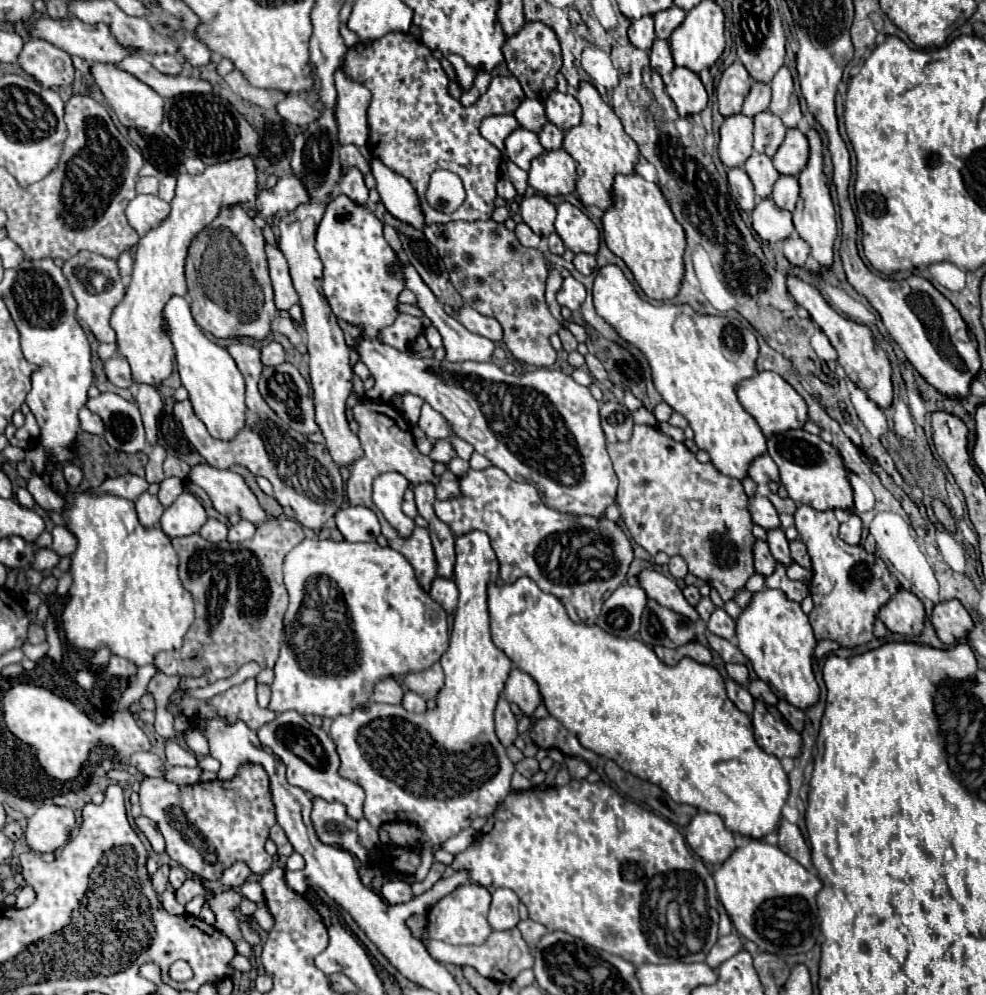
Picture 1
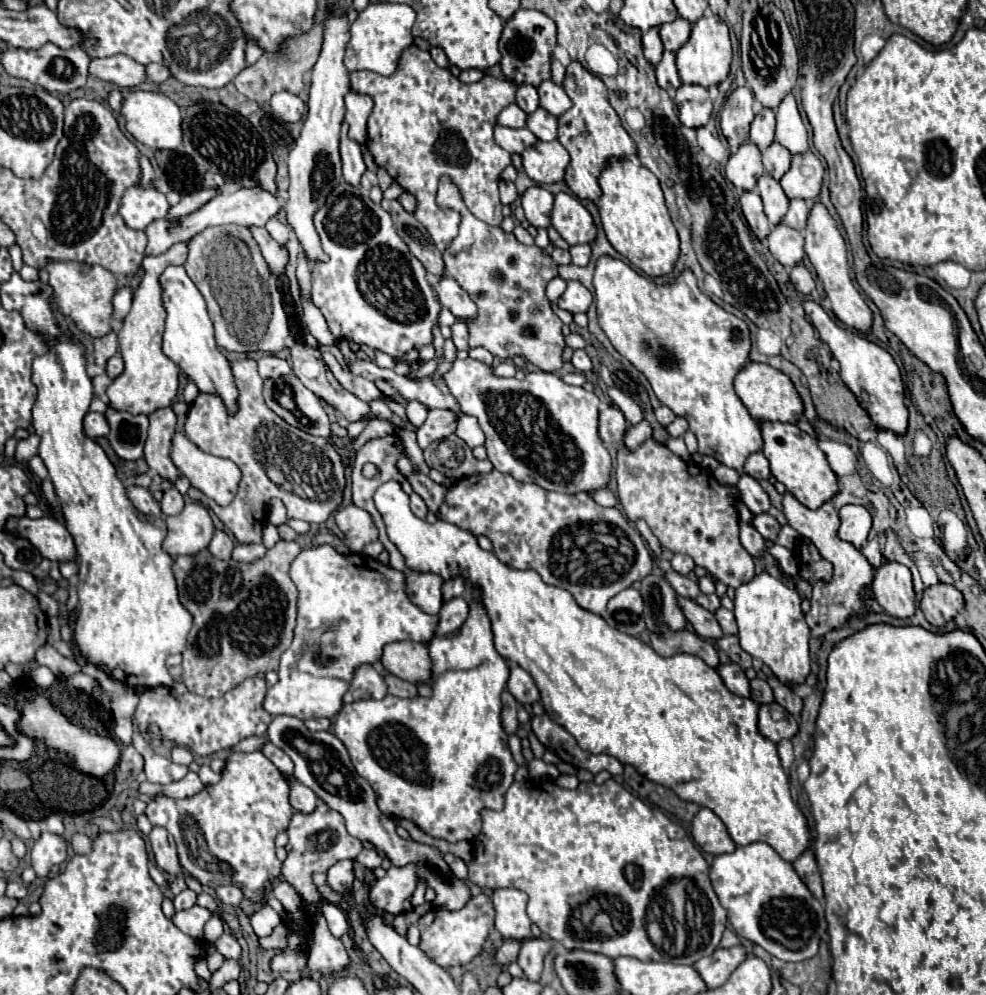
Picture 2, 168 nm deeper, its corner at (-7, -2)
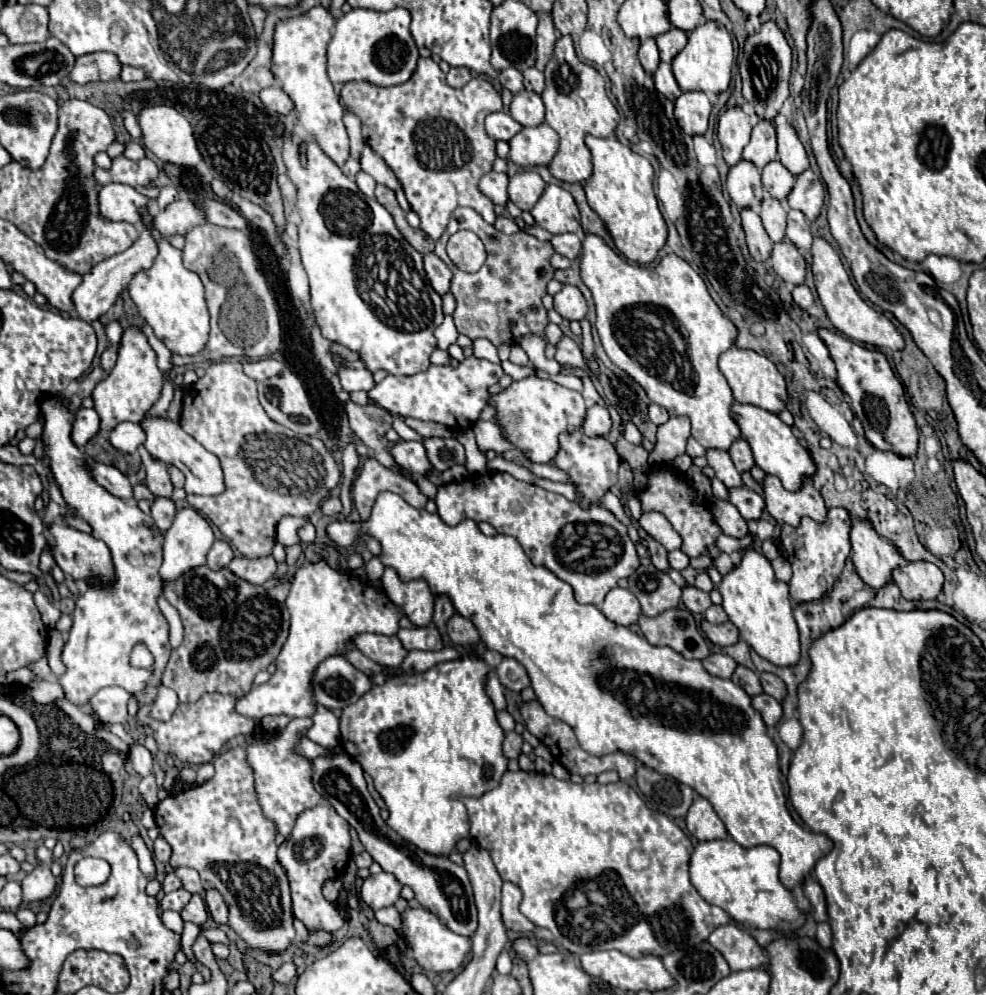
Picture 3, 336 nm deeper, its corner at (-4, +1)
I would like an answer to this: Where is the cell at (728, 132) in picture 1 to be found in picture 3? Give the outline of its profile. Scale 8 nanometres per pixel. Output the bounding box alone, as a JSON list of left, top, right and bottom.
[727,160,763,208]

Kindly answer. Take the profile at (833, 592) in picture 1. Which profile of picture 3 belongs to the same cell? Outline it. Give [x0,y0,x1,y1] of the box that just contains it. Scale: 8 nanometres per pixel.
[765,476,827,528]

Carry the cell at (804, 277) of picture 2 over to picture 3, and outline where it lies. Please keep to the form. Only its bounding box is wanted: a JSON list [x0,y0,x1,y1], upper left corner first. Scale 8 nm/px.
[793,284,813,308]

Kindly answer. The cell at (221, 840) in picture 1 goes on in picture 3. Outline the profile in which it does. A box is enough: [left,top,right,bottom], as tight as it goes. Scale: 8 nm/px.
[155,748,293,950]

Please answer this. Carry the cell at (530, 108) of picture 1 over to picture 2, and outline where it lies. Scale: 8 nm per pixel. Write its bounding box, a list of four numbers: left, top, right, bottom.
[516,83,538,111]

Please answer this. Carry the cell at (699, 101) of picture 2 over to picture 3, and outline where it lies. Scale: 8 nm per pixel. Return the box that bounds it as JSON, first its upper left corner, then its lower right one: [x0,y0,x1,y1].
[675,92,711,134]

